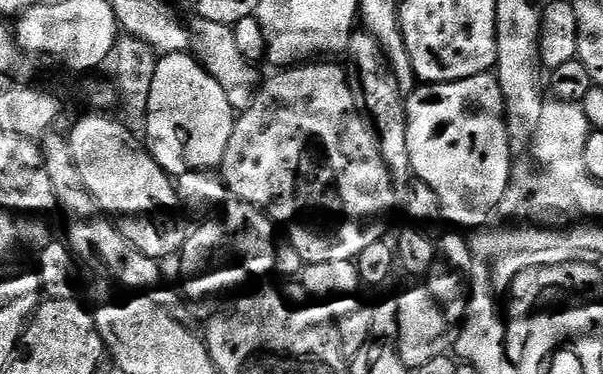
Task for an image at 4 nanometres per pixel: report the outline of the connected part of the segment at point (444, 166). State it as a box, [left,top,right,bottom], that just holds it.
[406,73,514,229]

